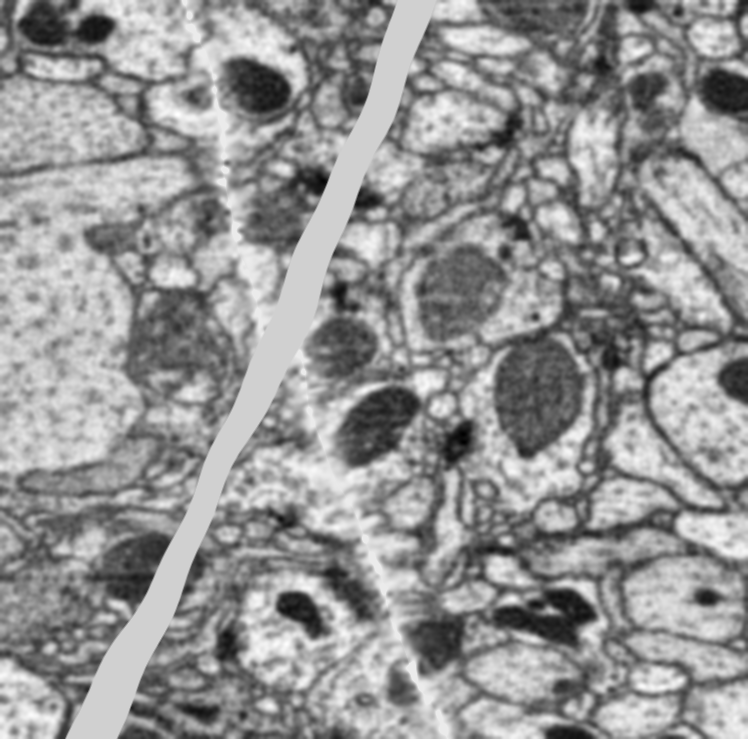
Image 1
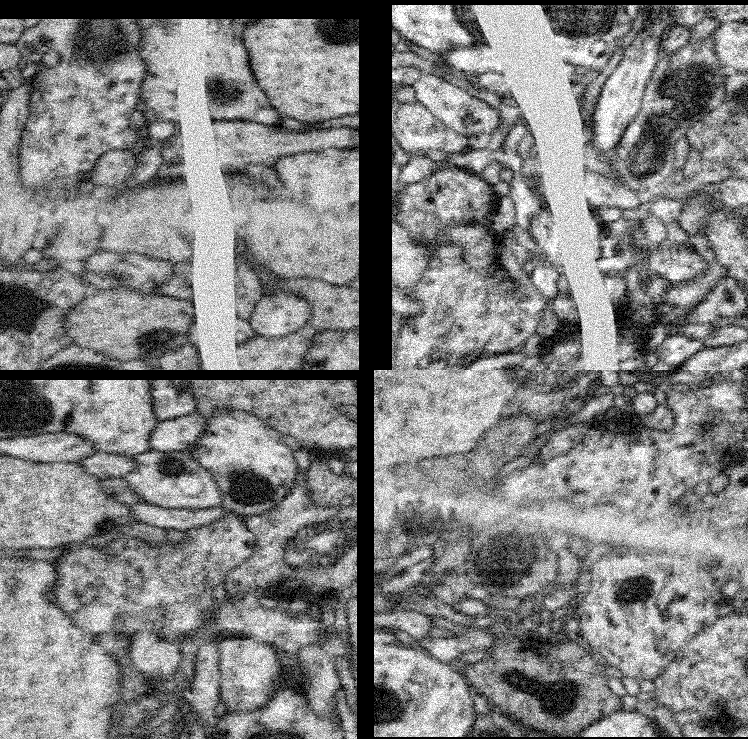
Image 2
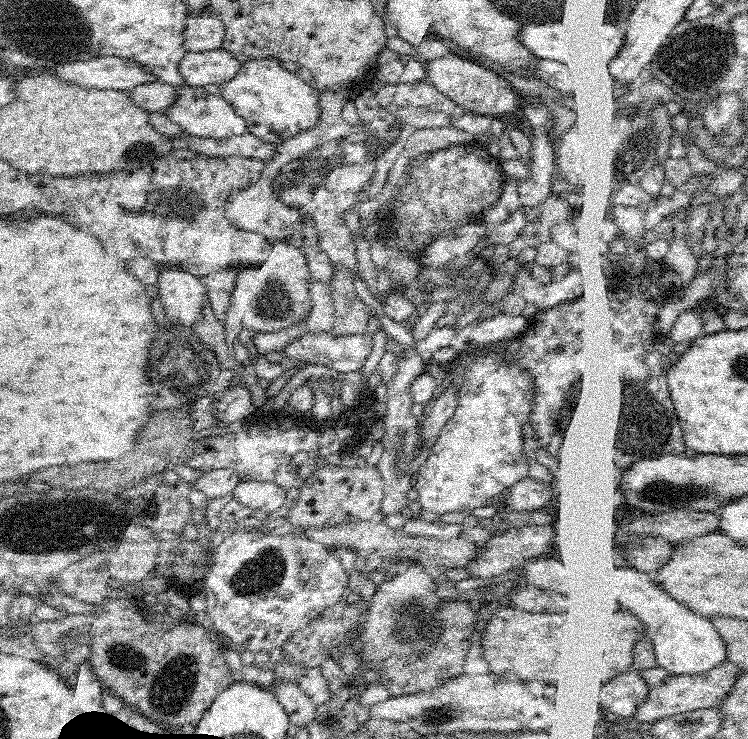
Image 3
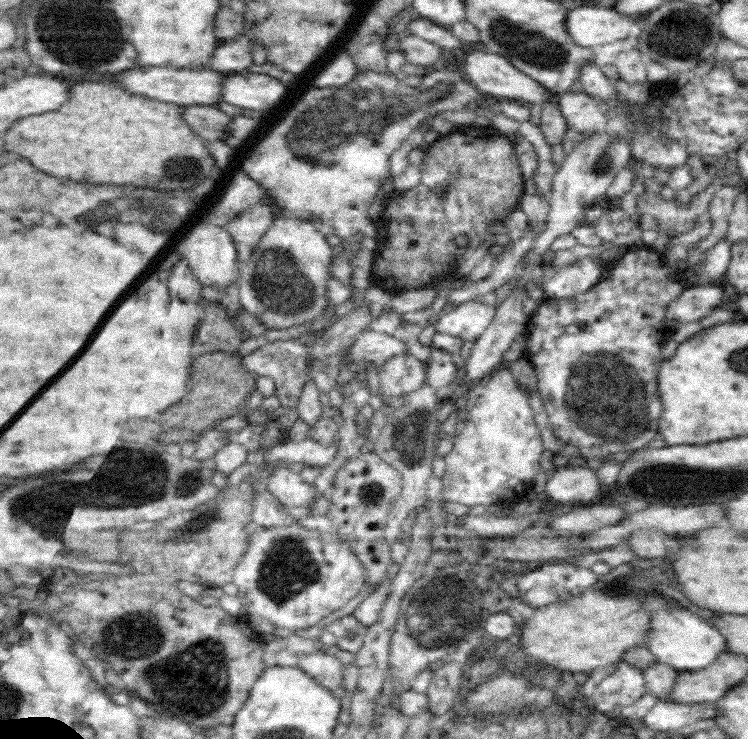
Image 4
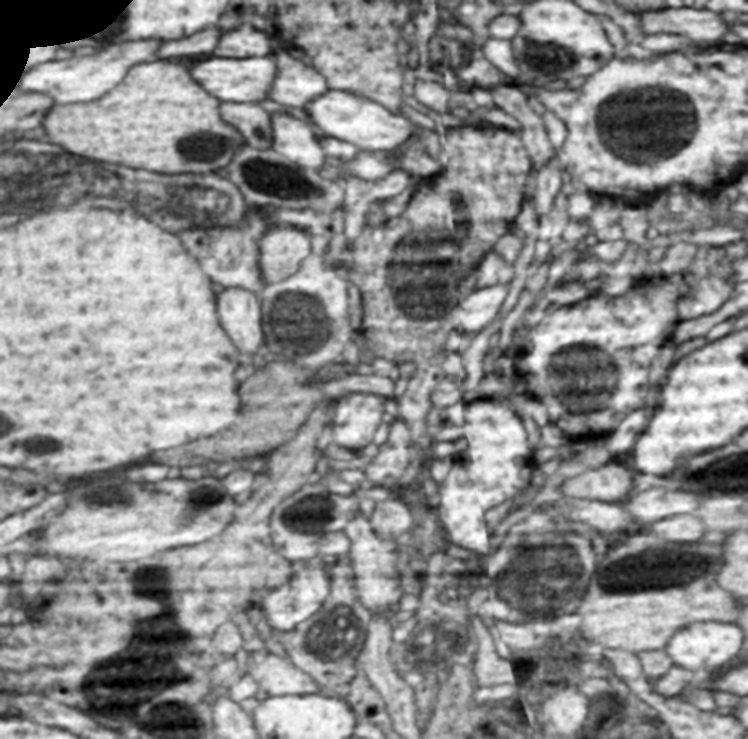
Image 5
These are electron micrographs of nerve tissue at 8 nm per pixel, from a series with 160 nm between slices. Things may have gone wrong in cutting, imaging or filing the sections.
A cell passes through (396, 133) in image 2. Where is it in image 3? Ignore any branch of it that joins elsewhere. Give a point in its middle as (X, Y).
(421, 94)

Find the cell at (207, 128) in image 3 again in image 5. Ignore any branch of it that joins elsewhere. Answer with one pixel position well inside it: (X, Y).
(294, 139)

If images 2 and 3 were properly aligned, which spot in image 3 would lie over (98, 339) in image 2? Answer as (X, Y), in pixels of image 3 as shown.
(492, 669)

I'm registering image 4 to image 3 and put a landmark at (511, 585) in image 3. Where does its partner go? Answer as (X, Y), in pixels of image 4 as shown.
(534, 579)

